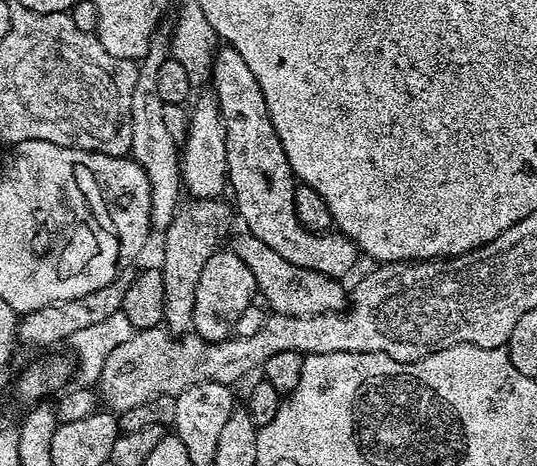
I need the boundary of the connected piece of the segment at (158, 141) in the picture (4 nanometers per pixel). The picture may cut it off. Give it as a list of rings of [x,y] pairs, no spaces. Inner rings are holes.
[[[165,31],[154,33],[149,49],[139,65],[135,95],[131,95],[131,157],[137,162],[149,180],[149,224],[154,230],[163,231],[169,226],[183,201],[181,166],[178,142],[167,132],[161,114],[162,102],[155,87],[159,67],[170,56],[170,34]]]

